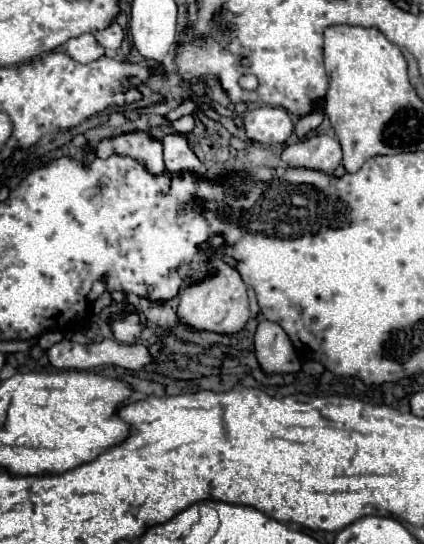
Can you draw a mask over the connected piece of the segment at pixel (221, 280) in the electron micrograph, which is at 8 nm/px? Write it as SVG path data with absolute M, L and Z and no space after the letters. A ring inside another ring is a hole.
M214 257L210 265L216 269L216 275L204 279L202 283L190 285L180 293L178 305L178 321L196 329L196 331L212 331L220 335L234 335L244 329L250 319L249 297L246 285L240 279L238 271L226 265L222 259Z

